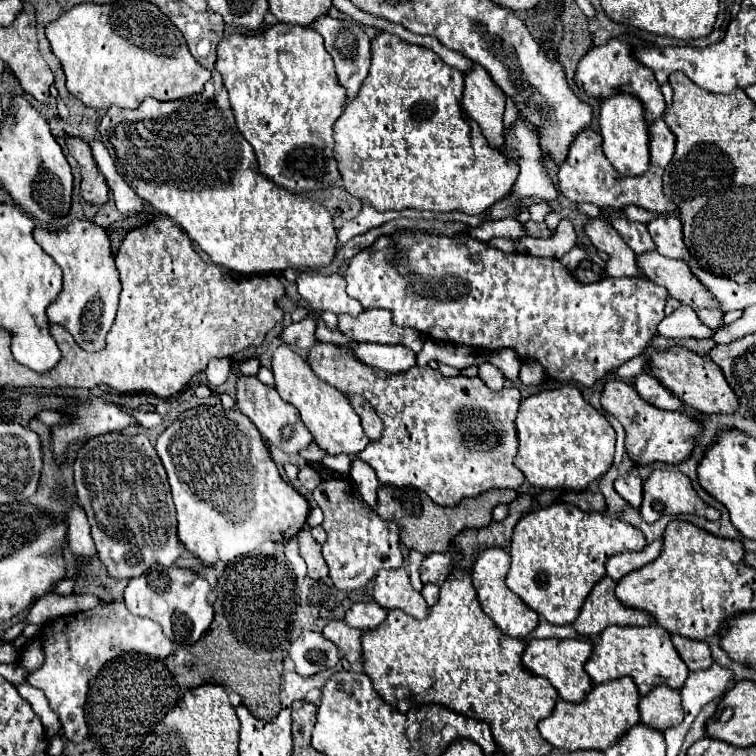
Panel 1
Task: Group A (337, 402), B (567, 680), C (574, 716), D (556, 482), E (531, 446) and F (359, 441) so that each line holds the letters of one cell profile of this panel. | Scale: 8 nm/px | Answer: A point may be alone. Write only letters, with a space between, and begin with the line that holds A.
A F
B
C
D E

